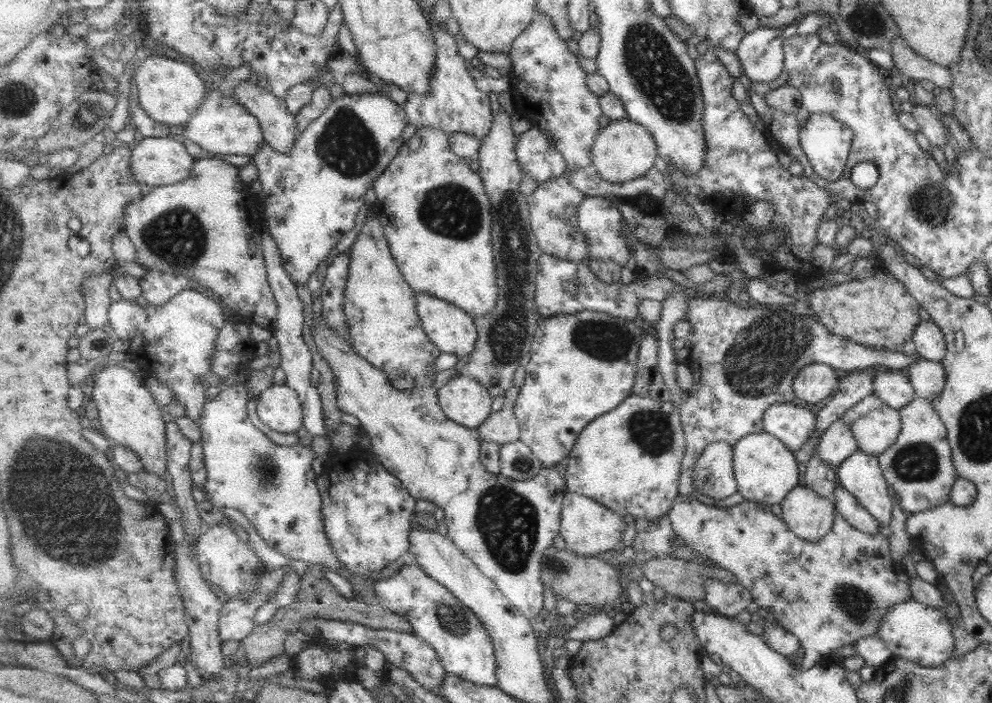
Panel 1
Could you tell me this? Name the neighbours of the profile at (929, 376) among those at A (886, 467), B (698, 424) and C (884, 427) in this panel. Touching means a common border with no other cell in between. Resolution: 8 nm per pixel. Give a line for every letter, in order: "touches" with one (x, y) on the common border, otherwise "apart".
A: touches (922, 398)
B: touches (911, 362)
C: apart

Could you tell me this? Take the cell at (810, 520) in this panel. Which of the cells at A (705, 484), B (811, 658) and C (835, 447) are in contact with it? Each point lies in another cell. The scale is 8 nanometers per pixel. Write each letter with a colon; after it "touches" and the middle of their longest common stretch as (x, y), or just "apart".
A: apart
B: touches (802, 538)
C: apart

